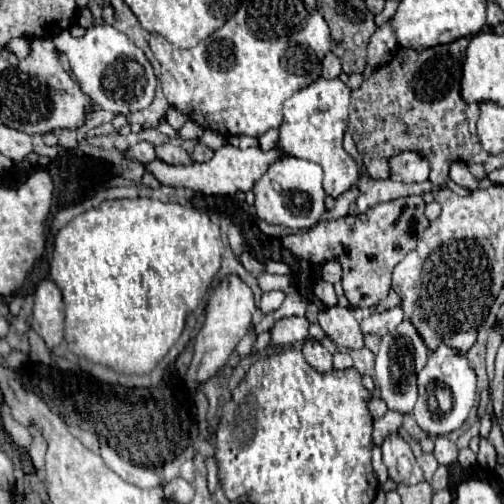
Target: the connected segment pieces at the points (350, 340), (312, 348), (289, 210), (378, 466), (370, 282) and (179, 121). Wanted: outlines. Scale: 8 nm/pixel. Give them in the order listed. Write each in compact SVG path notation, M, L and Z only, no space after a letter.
M343 306L325 308L319 312L317 322L337 346L351 348L351 350L363 348L363 334L359 330L357 320L349 312L349 308L343 308Z
M309 338L309 340L305 340L305 344L303 344L303 356L305 356L305 360L317 370L317 372L329 372L331 368L333 368L333 356L331 356L331 352L327 350L327 348L323 348L317 340L313 340L313 338Z
M281 154L267 172L255 182L255 212L267 224L279 224L287 228L311 228L325 212L325 190L321 186L323 170L315 162L301 160L289 154Z
M373 445L372 448L372 466L377 475L379 483L384 483L389 478L388 471L383 464L381 449L375 445Z
M421 196L395 198L389 202L375 204L363 214L347 214L337 220L323 220L319 226L291 234L283 238L283 246L289 248L297 258L313 260L315 264L325 264L335 260L343 268L341 284L351 306L373 308L391 288L391 274L397 262L413 250L417 238L429 226L423 214L425 202Z
M171 106L171 108L167 110L167 114L165 114L165 120L167 120L175 130L179 130L179 128L185 124L187 116L185 116L183 112L179 112L177 108L173 108L173 106Z

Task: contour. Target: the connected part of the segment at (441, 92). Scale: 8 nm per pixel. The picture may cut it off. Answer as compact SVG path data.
M459 38L451 44L427 48L423 52L399 48L389 64L373 72L373 94L381 104L373 104L371 76L353 90L347 130L353 136L373 180L385 180L389 176L389 158L405 150L417 152L429 160L429 180L435 186L447 184L449 164L455 160L463 160L465 164L487 162L489 154L481 148L475 132L479 104L467 104L459 94L459 78L467 44L469 38Z

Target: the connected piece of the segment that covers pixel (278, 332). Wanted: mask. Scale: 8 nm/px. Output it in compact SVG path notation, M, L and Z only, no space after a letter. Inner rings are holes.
M299 316L283 318L271 328L271 344L301 342L301 340L309 338L309 326L311 324L307 318L299 318Z

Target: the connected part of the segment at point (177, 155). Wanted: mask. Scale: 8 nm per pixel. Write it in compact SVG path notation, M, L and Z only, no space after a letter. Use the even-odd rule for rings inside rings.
M161 144L155 150L157 150L157 158L163 160L163 162L167 162L167 164L175 164L175 166L189 166L189 164L193 164L193 158L181 146Z

